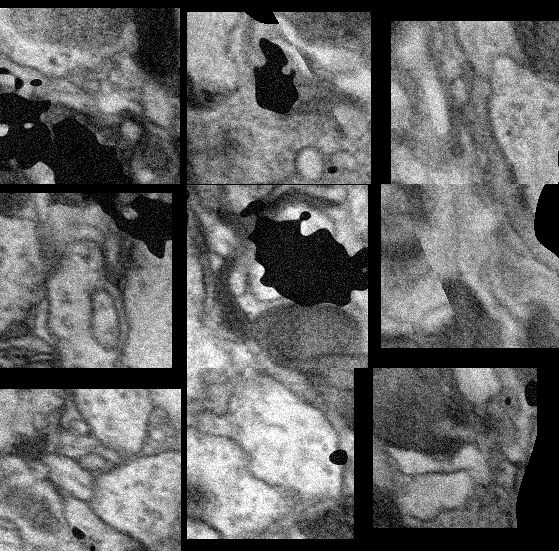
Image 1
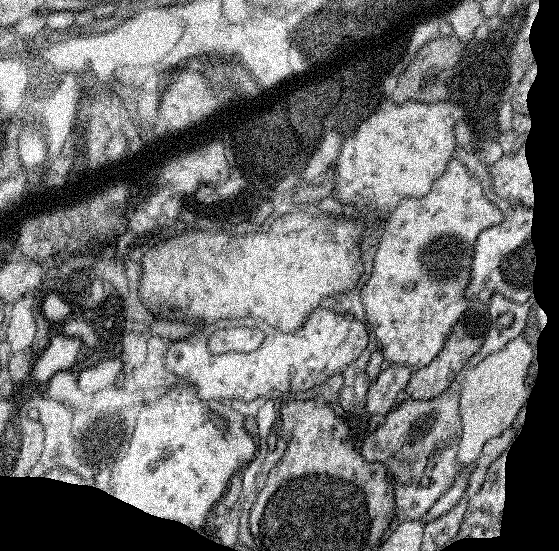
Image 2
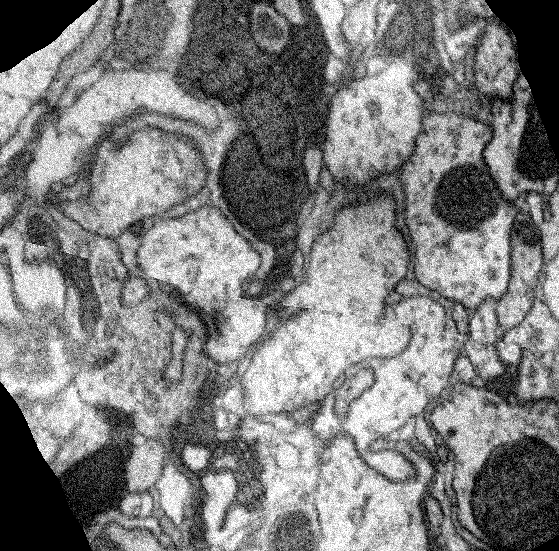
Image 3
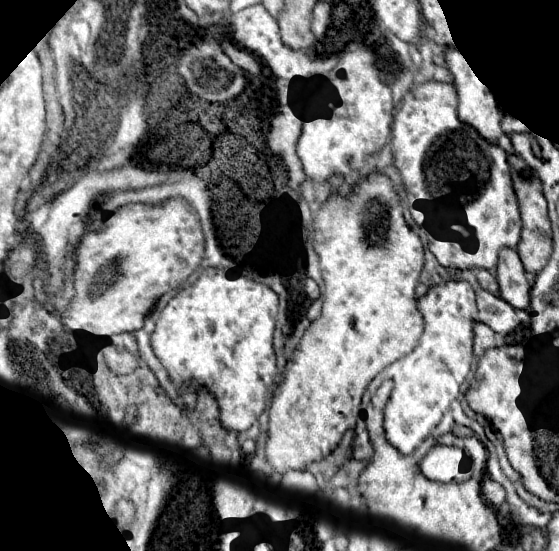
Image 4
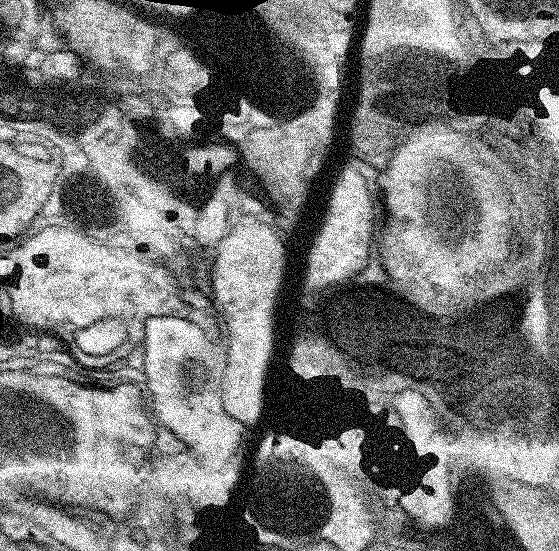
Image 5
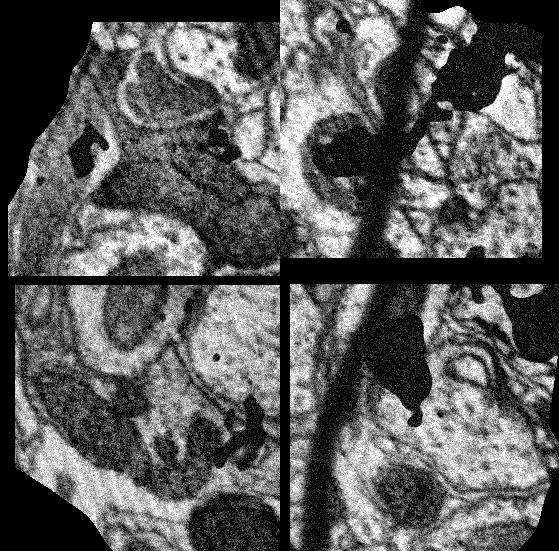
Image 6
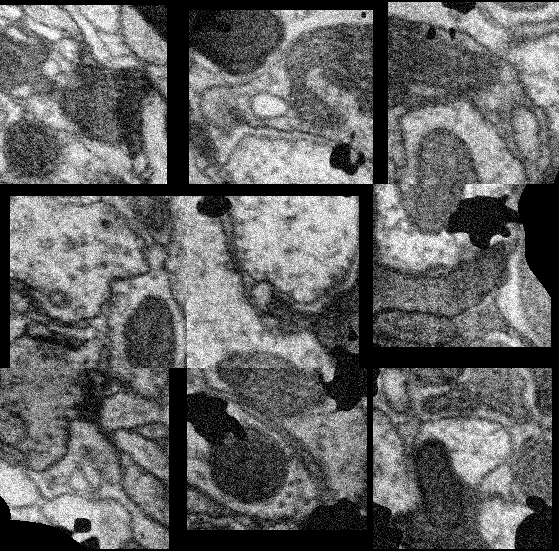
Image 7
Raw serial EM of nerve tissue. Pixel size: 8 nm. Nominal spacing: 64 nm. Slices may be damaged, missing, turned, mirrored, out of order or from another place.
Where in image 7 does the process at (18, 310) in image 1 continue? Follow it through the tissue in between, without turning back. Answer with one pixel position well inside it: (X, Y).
(34, 244)

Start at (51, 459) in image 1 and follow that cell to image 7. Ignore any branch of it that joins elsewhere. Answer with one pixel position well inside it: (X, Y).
(146, 452)

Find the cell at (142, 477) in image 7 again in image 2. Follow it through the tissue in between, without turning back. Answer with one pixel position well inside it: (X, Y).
(466, 337)

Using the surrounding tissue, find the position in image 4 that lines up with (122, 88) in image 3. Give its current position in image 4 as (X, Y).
(89, 190)

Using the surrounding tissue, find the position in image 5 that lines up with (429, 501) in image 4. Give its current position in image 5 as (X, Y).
(93, 300)

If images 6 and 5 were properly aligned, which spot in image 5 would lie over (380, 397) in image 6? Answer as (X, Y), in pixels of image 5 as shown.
(166, 278)

